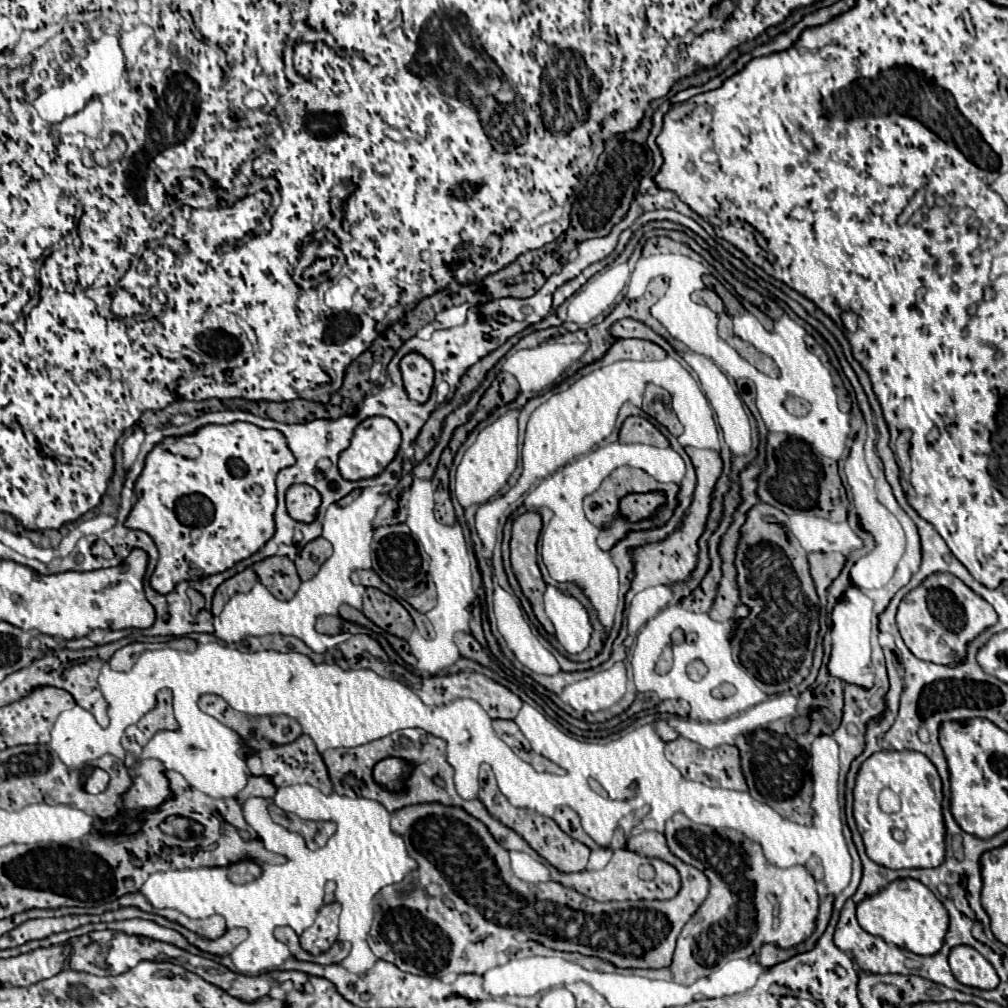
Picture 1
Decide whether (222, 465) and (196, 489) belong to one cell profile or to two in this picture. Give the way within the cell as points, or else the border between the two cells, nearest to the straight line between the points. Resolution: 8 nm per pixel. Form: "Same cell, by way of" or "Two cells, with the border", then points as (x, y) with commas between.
Same cell, by way of (206, 471)

